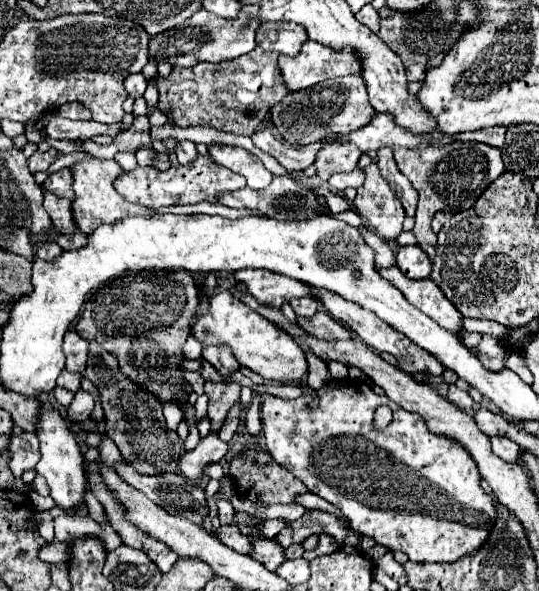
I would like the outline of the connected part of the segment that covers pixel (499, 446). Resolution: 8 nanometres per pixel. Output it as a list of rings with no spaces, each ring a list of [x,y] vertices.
[[[492,437],[492,451],[502,457],[504,461],[518,461],[520,457],[520,445],[516,445],[514,441],[506,439],[506,437]]]

